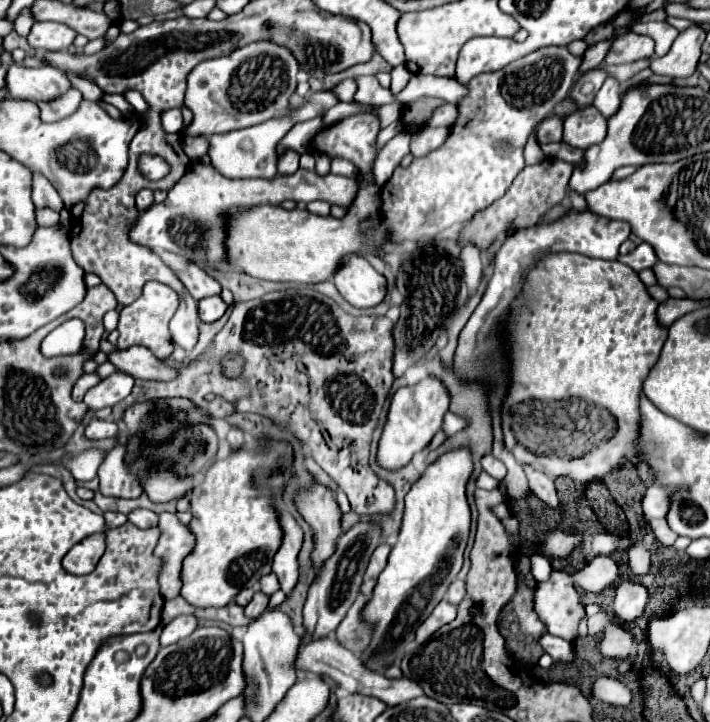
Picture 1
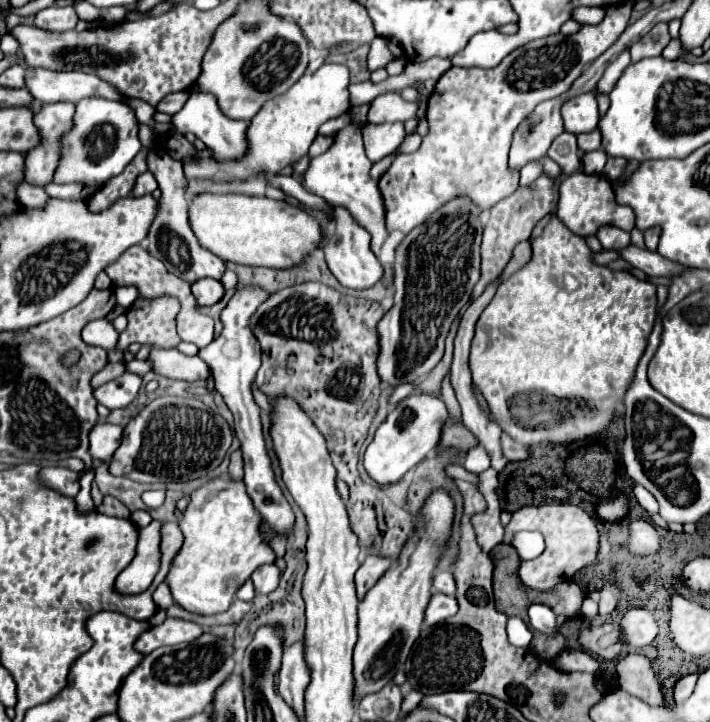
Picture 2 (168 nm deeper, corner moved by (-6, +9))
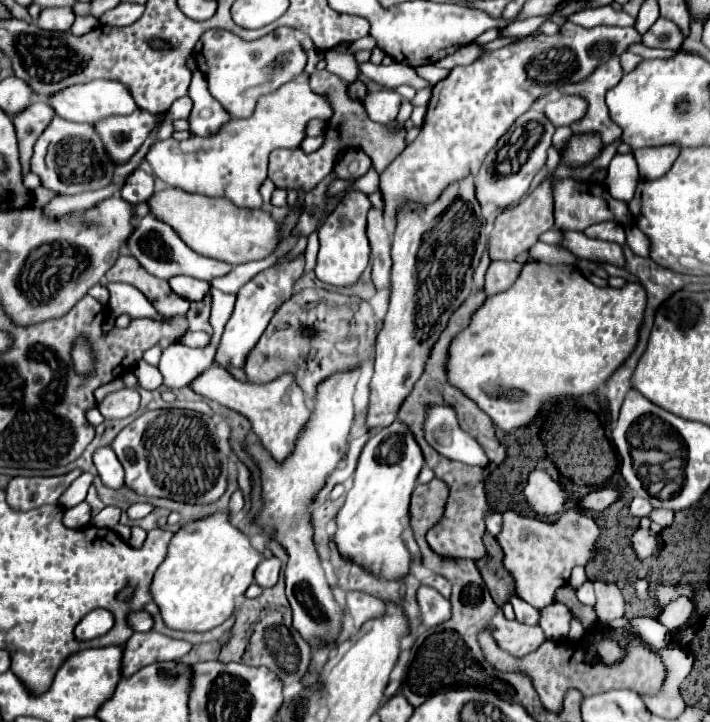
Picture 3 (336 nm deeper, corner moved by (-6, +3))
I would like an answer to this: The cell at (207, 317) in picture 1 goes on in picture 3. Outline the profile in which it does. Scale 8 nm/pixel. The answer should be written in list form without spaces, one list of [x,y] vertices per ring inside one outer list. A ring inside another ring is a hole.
[[[174,276],[168,284],[178,296],[182,296],[190,302],[200,302],[200,300],[204,300],[206,294],[210,294],[210,282],[196,280],[190,276]]]

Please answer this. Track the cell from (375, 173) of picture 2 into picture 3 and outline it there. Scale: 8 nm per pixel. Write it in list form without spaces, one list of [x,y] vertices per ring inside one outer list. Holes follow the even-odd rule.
[[[350,190],[344,194],[340,204],[330,212],[326,222],[318,230],[320,250],[314,274],[318,280],[332,286],[354,286],[370,262],[370,244],[366,236],[366,212],[370,208],[368,194]]]

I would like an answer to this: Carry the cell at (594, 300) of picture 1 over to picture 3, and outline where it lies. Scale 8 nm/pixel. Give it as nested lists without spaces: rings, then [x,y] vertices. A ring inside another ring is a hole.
[[[528,262],[512,288],[488,298],[474,312],[470,326],[456,336],[448,354],[448,376],[500,430],[528,428],[544,404],[586,396],[606,384],[638,344],[646,302],[648,294],[642,284],[628,282],[624,288],[600,288],[572,266]]]

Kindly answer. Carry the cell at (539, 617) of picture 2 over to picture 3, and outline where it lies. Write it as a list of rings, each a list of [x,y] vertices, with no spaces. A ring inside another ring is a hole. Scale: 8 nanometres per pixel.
[[[512,596],[510,598],[510,604],[514,606],[514,612],[516,612],[516,620],[522,622],[522,624],[530,624],[530,626],[538,626],[540,624],[540,610],[530,606],[528,602],[524,602],[522,598],[518,596]]]

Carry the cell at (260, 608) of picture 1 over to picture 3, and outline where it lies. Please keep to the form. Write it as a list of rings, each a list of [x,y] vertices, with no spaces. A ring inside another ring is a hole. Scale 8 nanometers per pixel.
[[[272,556],[258,564],[258,568],[254,572],[254,582],[260,588],[272,588],[278,582],[278,574],[280,574],[280,560]]]

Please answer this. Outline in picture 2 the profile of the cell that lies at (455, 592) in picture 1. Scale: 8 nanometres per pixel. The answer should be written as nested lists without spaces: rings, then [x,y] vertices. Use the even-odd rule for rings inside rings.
[[[436,572],[436,576],[432,578],[432,586],[438,592],[448,594],[448,596],[454,596],[454,592],[456,592],[456,582],[454,582],[454,576],[450,572]]]

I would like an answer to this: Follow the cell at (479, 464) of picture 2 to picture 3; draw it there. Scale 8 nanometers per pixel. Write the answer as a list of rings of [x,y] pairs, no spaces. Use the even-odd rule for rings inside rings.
[[[430,406],[428,408],[428,420],[426,420],[426,440],[436,448],[440,454],[444,454],[450,460],[460,460],[470,466],[488,466],[488,456],[468,436],[456,420],[456,412],[448,406]]]

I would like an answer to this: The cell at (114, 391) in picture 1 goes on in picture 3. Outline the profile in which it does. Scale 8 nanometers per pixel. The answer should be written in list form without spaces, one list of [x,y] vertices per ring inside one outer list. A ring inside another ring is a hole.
[[[122,388],[118,392],[108,394],[100,404],[98,410],[102,412],[104,418],[114,420],[114,418],[126,418],[134,414],[140,406],[140,394],[134,388]]]

